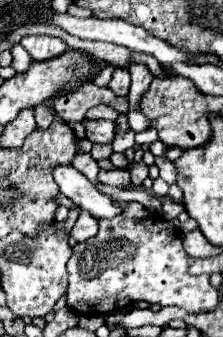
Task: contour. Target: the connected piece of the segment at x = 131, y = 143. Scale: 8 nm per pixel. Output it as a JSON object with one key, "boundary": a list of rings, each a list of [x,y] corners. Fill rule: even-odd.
{"boundary":[[[120,114],[116,120],[117,132],[112,148],[116,153],[124,153],[127,149],[135,146],[135,132],[130,129],[126,114]]]}

